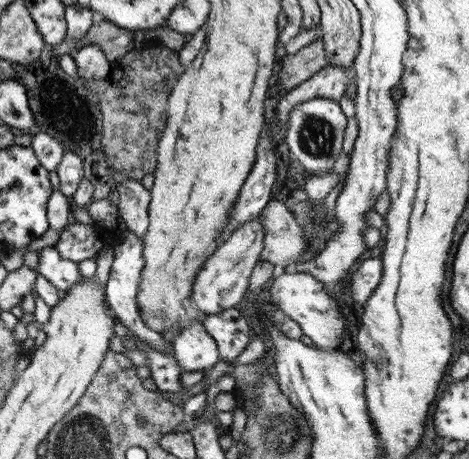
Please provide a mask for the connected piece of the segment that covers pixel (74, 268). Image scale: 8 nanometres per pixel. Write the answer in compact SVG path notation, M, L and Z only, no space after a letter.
M54 245L41 248L37 253L36 274L42 275L52 286L56 287L61 296L76 283L80 283L83 277L78 274L78 263L60 258Z

